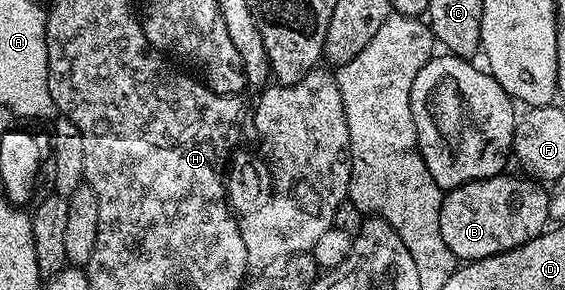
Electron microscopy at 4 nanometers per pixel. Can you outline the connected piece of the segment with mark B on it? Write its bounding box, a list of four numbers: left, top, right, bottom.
[439,176,548,262]

